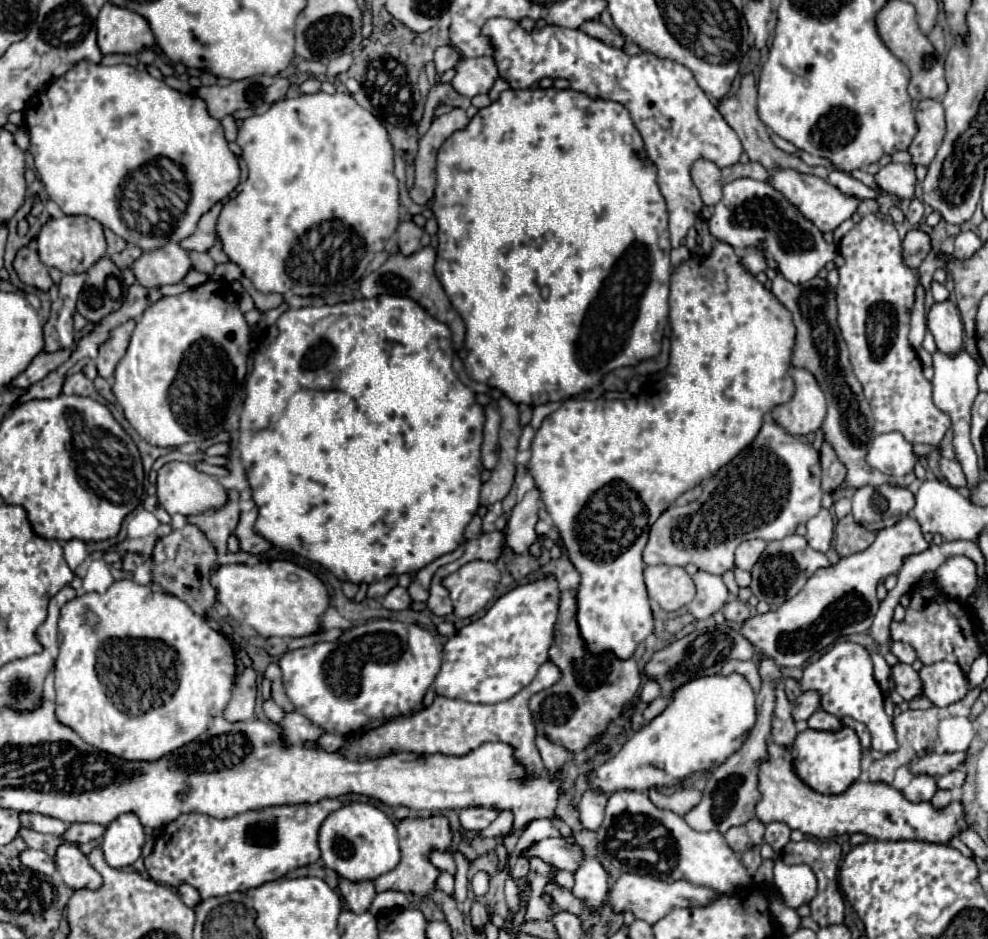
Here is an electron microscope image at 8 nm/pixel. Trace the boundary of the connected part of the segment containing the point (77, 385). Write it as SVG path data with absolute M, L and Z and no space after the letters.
M77 372L77 374L65 378L65 382L63 382L63 394L93 396L95 394L95 386L93 386L93 382L83 372Z

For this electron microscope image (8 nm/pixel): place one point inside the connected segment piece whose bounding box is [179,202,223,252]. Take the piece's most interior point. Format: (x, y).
(204, 237)

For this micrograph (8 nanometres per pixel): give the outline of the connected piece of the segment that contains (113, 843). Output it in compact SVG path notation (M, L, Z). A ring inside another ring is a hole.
M121 814L107 826L107 832L103 836L103 854L109 866L113 868L125 868L131 866L143 850L145 844L145 830L135 818L135 814Z

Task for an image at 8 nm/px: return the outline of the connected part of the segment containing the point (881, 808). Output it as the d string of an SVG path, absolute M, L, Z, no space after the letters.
M769 742L769 758L765 762L761 762L759 792L761 792L761 802L757 804L757 818L763 824L783 822L791 830L801 830L803 834L815 836L819 840L829 840L833 836L861 832L873 840L921 840L921 842L949 844L955 836L959 836L959 830L967 828L963 824L965 810L959 800L951 800L945 808L935 808L931 802L909 802L897 788L893 788L891 784L885 784L885 782L855 782L843 794L833 794L833 796L819 794L797 776L795 768L793 768L793 754L787 748L781 748L773 742Z

